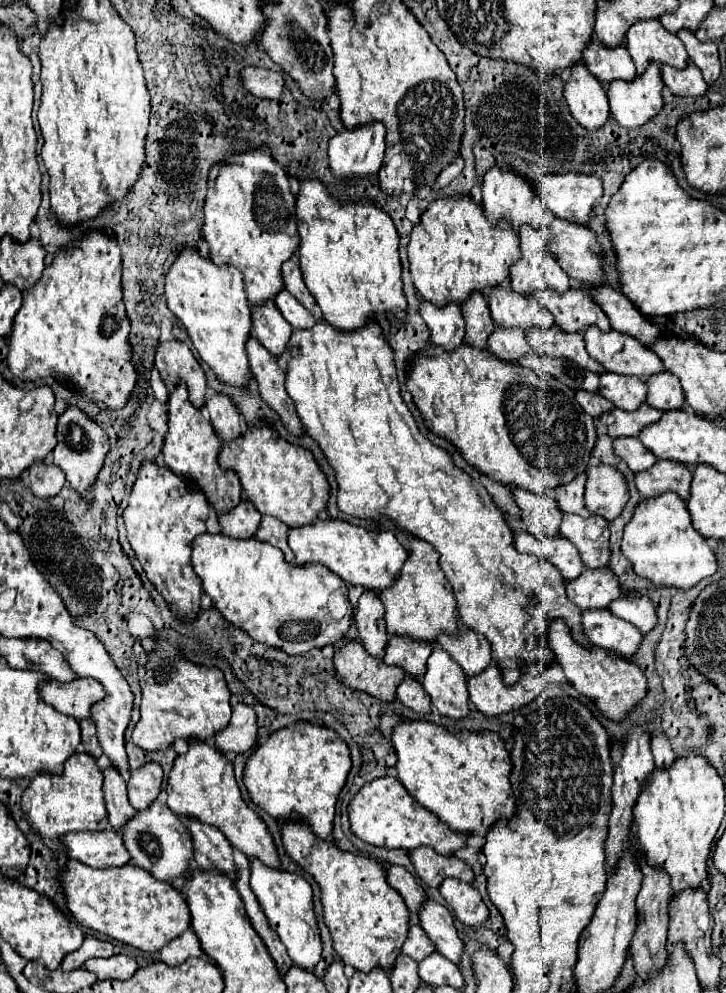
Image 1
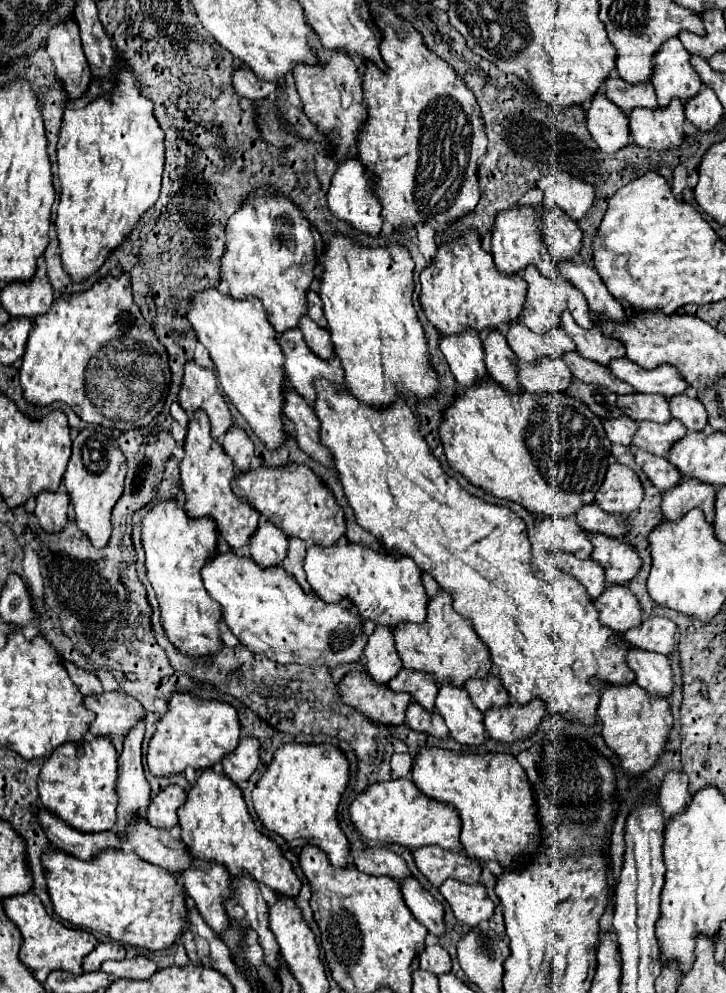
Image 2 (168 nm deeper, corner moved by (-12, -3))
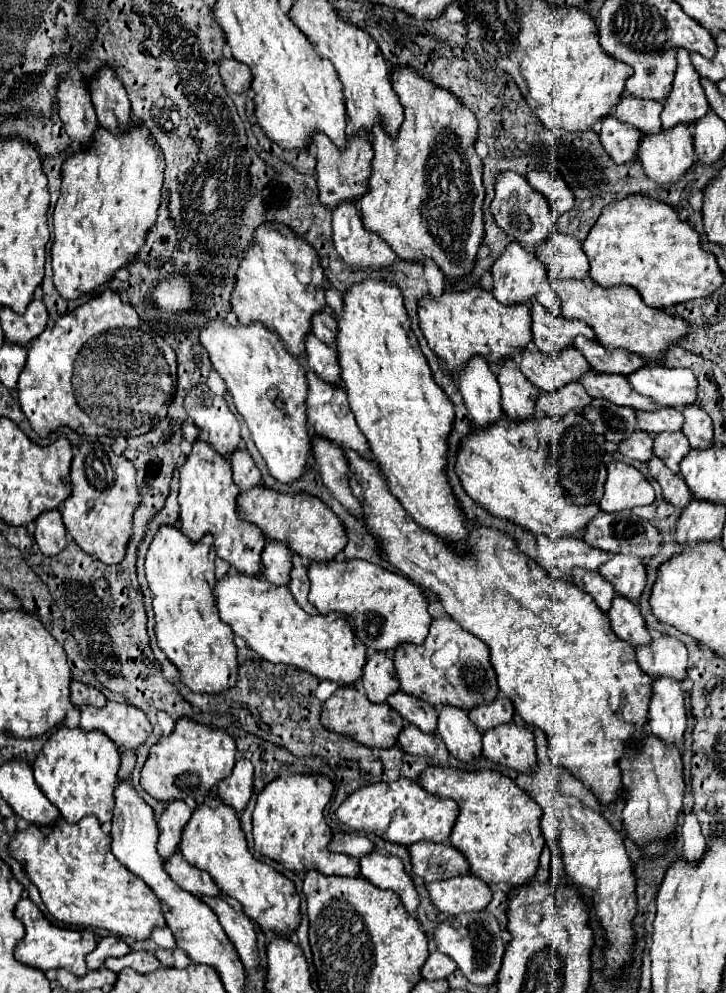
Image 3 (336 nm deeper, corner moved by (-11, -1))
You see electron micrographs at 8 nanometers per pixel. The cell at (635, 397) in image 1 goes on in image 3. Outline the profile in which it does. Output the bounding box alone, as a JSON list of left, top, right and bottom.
[637,408,683,436]

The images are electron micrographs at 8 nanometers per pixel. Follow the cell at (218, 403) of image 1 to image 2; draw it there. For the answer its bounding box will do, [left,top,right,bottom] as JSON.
[222,426,254,472]

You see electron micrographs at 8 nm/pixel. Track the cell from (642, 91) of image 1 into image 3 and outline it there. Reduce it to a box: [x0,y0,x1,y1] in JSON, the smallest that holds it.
[639,126,695,186]

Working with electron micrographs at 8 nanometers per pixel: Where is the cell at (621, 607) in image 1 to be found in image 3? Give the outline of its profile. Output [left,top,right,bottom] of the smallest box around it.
[637,636,687,682]

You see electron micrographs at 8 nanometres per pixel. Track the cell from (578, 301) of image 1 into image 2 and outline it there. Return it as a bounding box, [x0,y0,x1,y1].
[562,312,626,366]

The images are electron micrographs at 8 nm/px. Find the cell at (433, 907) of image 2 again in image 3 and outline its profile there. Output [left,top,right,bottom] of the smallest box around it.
[359,850,419,914]

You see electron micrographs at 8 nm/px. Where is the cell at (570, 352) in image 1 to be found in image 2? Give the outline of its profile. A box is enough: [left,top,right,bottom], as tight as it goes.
[562,352,634,394]

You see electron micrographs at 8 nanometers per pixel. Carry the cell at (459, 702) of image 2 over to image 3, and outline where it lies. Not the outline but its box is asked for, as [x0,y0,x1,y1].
[439,706,481,764]

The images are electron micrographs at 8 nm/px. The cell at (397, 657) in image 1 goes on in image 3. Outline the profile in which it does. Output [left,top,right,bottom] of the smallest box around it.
[387,692,437,734]

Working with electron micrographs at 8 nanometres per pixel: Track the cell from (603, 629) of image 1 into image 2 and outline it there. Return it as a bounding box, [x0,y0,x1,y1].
[626,648,674,698]

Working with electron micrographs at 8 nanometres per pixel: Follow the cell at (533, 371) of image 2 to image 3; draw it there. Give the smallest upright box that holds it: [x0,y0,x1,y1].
[537,382,591,418]

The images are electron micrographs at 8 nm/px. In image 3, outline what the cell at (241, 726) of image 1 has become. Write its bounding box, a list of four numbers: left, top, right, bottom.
[217,760,253,812]

